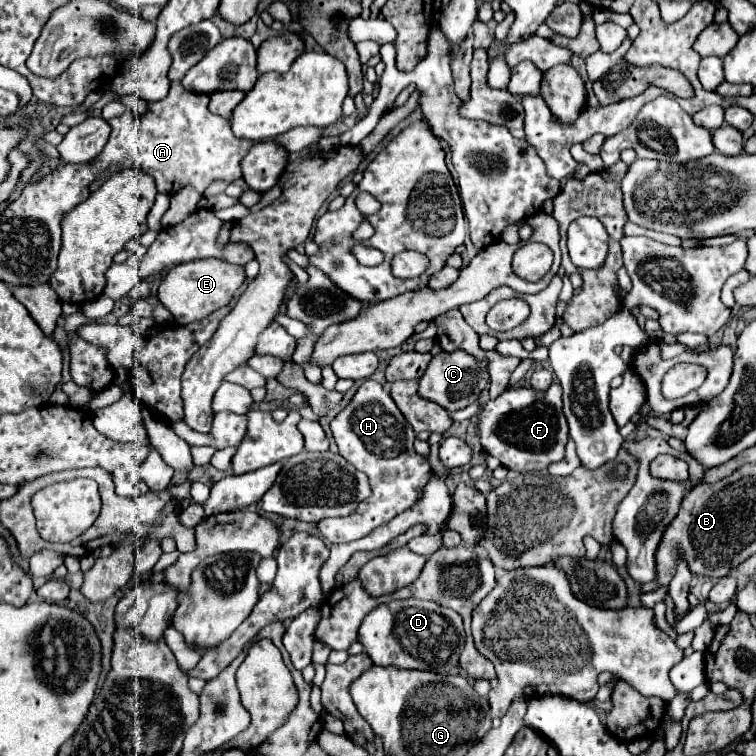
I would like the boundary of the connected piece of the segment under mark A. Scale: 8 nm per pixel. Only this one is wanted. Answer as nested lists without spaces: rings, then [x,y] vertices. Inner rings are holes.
[[[172,81],[168,97],[150,103],[150,113],[140,121],[136,163],[154,177],[160,193],[176,193],[186,185],[204,193],[214,179],[232,183],[242,177],[240,159],[248,153],[252,141],[234,137],[230,121],[210,113],[208,101],[206,95],[186,91],[180,81]]]

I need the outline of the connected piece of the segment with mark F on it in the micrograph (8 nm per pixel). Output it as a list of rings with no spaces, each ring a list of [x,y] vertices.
[[[552,383],[544,393],[532,387],[510,387],[498,399],[488,401],[480,413],[478,437],[486,453],[516,473],[548,469],[548,465],[564,459],[568,423],[562,413],[562,391],[558,391],[558,383]]]

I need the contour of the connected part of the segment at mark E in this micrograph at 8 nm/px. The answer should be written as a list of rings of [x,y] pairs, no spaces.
[[[220,259],[190,261],[188,265],[172,267],[168,275],[162,277],[158,287],[158,299],[172,313],[176,323],[186,325],[192,321],[200,321],[208,317],[212,311],[228,305],[244,281],[246,281],[244,267],[232,265],[228,261],[220,261]]]

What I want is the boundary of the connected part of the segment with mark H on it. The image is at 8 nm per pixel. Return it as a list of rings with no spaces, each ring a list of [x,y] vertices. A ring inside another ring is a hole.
[[[366,379],[358,387],[348,407],[332,419],[330,429],[338,445],[338,453],[356,469],[364,471],[372,485],[372,495],[358,503],[358,507],[348,517],[334,517],[318,523],[318,531],[324,539],[330,543],[346,543],[370,535],[378,525],[388,523],[394,515],[412,507],[420,499],[422,487],[432,475],[432,469],[430,463],[414,451],[412,427],[392,401],[390,391],[378,381]]]

